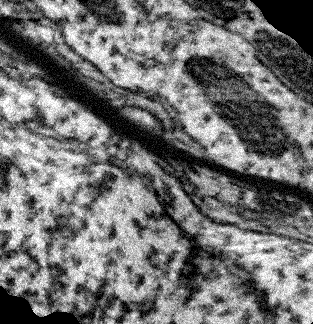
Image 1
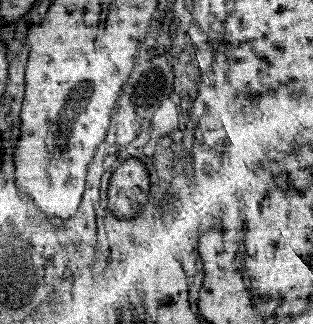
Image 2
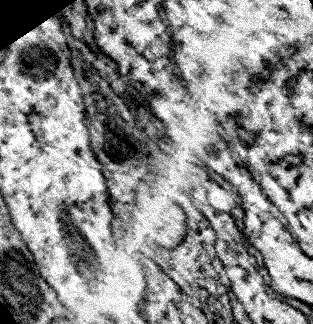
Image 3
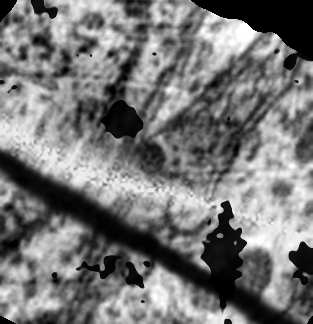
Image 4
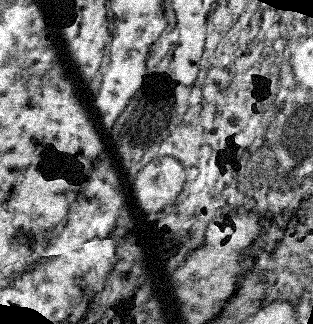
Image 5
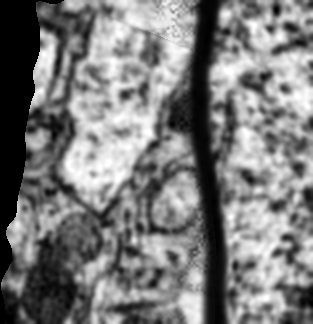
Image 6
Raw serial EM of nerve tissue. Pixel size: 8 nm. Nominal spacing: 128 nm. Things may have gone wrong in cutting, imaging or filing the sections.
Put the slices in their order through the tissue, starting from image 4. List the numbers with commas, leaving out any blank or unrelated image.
4, 1, 3, 2, 6, 5

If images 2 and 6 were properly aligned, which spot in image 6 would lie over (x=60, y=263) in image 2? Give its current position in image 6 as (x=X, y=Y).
(x=90, y=276)

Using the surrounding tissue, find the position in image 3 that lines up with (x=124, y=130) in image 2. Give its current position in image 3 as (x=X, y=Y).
(x=120, y=193)

